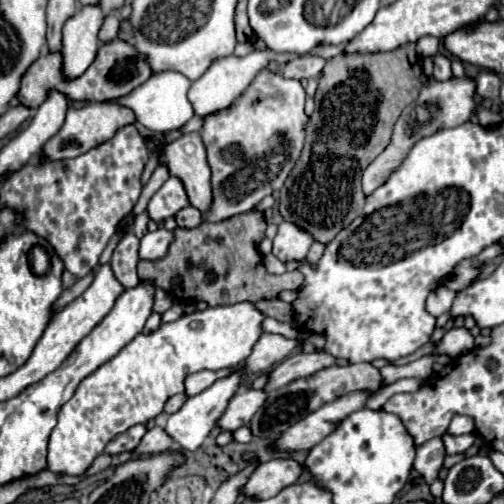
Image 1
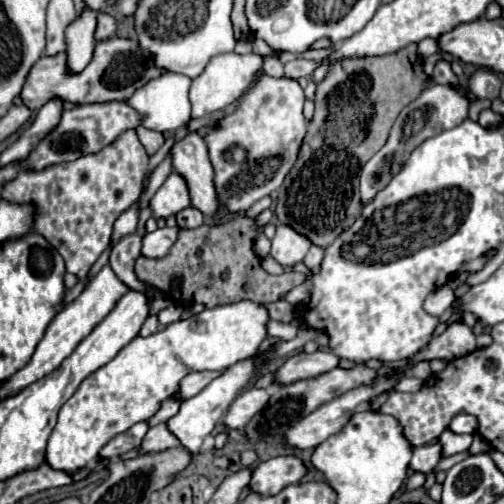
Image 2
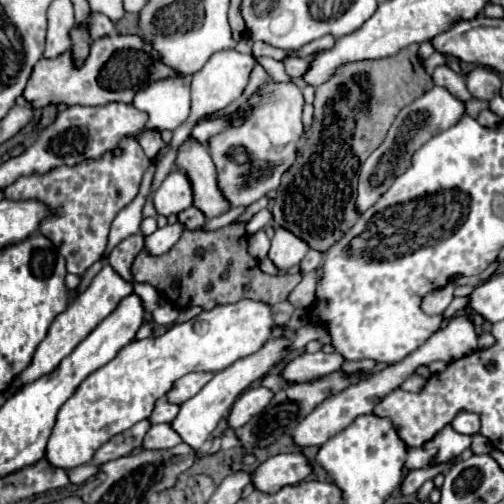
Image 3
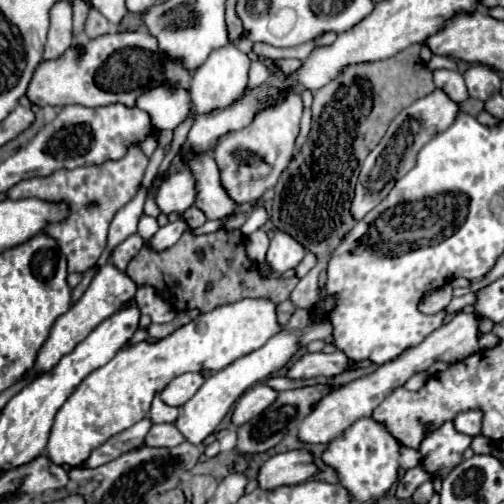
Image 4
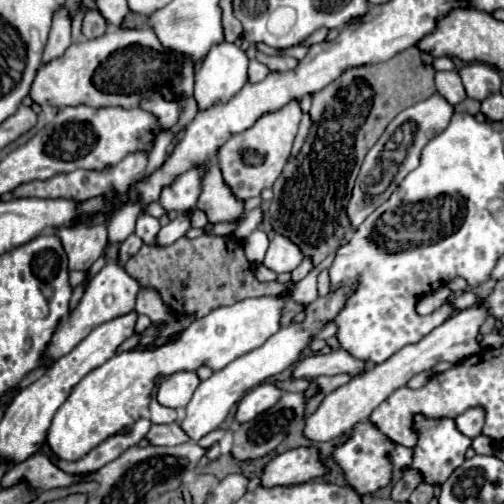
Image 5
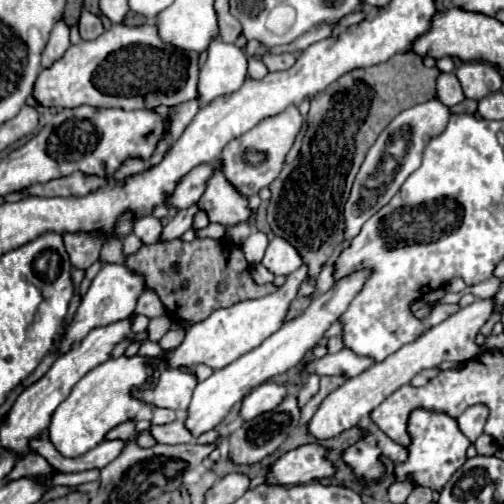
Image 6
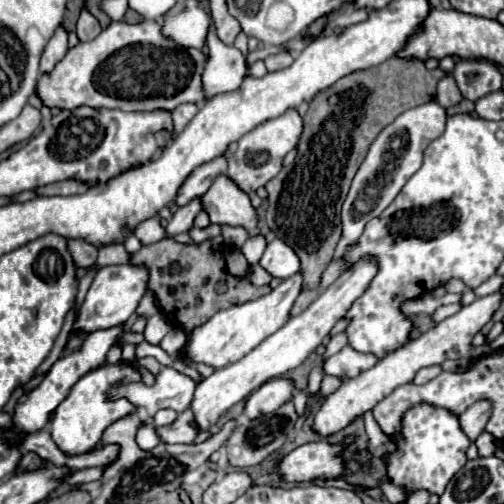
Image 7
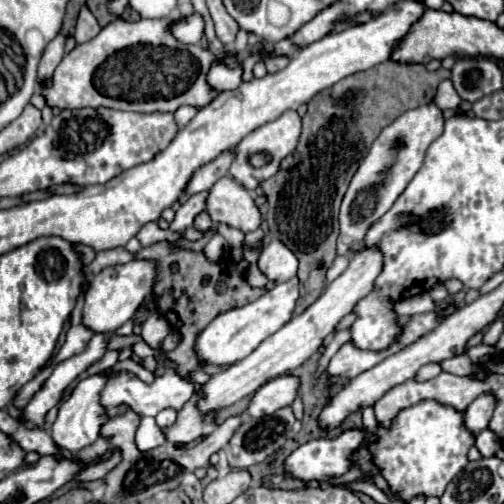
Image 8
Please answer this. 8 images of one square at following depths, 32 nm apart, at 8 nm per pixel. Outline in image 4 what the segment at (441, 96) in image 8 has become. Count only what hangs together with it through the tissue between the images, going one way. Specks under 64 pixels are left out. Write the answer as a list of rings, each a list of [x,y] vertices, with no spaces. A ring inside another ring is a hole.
[[[434,70],[434,84],[438,88],[442,88],[452,100],[456,102],[464,102],[468,100],[468,90],[464,84],[464,78],[460,72],[452,72],[452,70]]]

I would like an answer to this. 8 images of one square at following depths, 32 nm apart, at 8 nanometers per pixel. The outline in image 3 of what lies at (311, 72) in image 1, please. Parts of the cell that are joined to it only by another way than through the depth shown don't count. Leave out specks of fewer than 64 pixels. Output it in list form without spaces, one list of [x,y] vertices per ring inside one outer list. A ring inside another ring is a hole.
[[[288,58],[284,62],[286,66],[286,74],[294,80],[294,78],[300,78],[302,74],[306,74],[310,70],[310,62],[306,58]]]

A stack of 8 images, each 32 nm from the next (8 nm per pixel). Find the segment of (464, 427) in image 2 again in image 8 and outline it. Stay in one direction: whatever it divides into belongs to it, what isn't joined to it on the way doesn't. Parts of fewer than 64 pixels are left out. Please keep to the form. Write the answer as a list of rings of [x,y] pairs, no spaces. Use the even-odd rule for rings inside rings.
[[[478,396],[464,412],[464,426],[472,436],[478,436],[490,422],[494,412],[492,396]]]

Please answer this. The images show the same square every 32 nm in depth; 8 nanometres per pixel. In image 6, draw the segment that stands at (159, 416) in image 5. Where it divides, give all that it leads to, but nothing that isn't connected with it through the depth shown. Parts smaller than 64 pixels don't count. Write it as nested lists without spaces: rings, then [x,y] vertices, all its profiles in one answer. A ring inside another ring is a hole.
[[[158,406],[152,408],[152,424],[168,424],[172,420],[176,420],[176,412],[174,410],[158,408]]]

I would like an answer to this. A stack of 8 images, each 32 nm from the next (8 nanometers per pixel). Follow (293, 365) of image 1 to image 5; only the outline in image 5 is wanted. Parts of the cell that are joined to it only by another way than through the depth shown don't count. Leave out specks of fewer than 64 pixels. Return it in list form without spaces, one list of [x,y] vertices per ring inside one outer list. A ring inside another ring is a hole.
[[[336,350],[330,354],[310,354],[310,356],[300,358],[292,368],[292,376],[294,378],[318,378],[318,376],[334,376],[342,372],[358,374],[368,366],[370,362],[356,360],[348,356],[348,352]]]

